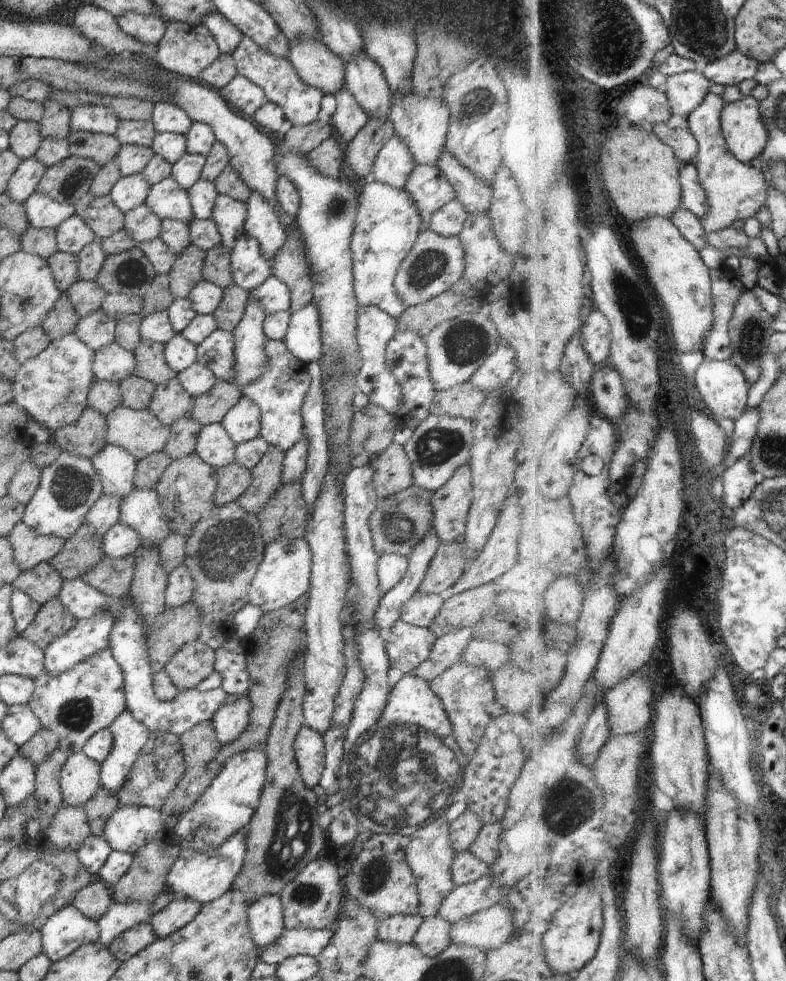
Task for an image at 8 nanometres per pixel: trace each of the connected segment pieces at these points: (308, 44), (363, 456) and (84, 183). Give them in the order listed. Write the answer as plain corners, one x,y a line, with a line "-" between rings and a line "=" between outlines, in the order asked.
321,40
288,43
290,46
288,60
308,86
318,88
325,95
332,96
340,88
345,88
344,61
=
372,403
353,411
348,440
352,467
370,465
393,443
395,421
393,414
=
70,156
46,169
36,192
56,202
74,205
90,192
94,177
100,169
93,160

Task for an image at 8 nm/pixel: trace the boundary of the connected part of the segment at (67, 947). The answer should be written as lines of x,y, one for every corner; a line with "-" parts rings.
73,904
57,910
39,931
43,953
52,963
81,950
84,944
97,942
100,936
97,921
84,916

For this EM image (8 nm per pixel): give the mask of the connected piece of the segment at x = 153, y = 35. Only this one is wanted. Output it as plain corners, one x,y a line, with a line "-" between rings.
126,12
122,16
116,17
116,22
124,34
140,40
142,44
158,44
164,33
167,24
158,16
148,16
136,14
136,12

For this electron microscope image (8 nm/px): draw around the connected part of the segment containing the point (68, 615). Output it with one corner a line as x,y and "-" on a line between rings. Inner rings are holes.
49,600
41,605
36,613
34,620
28,625
28,628
22,632
26,640
36,644
40,650
44,650
54,638
66,634
76,626
77,618
58,600

